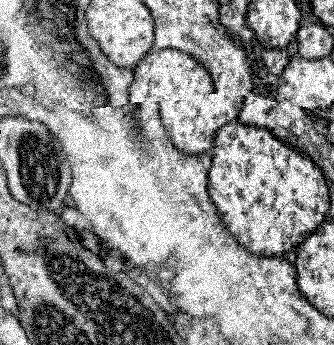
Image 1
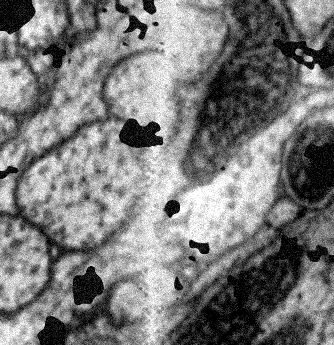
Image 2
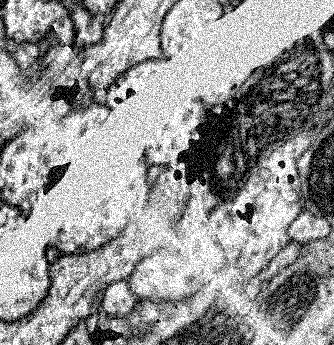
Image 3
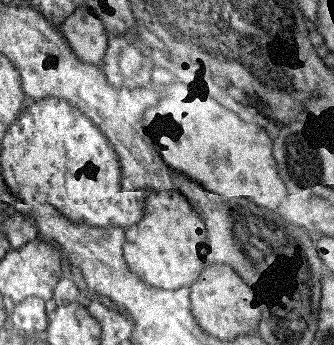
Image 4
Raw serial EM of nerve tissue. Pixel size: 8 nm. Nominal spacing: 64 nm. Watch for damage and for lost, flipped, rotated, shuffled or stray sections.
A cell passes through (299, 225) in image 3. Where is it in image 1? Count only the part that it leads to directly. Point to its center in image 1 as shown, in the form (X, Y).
(73, 218)

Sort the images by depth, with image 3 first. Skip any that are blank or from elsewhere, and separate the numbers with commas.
3, 2, 1, 4

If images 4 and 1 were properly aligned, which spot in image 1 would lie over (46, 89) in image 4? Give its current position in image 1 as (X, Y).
(273, 267)

